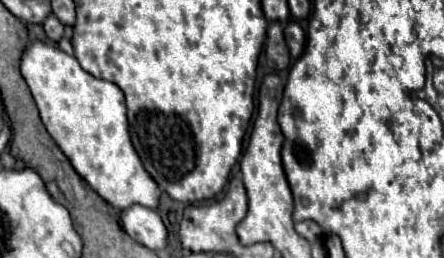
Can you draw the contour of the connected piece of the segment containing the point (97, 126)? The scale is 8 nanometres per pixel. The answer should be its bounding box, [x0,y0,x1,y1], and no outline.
[23,40,161,212]

